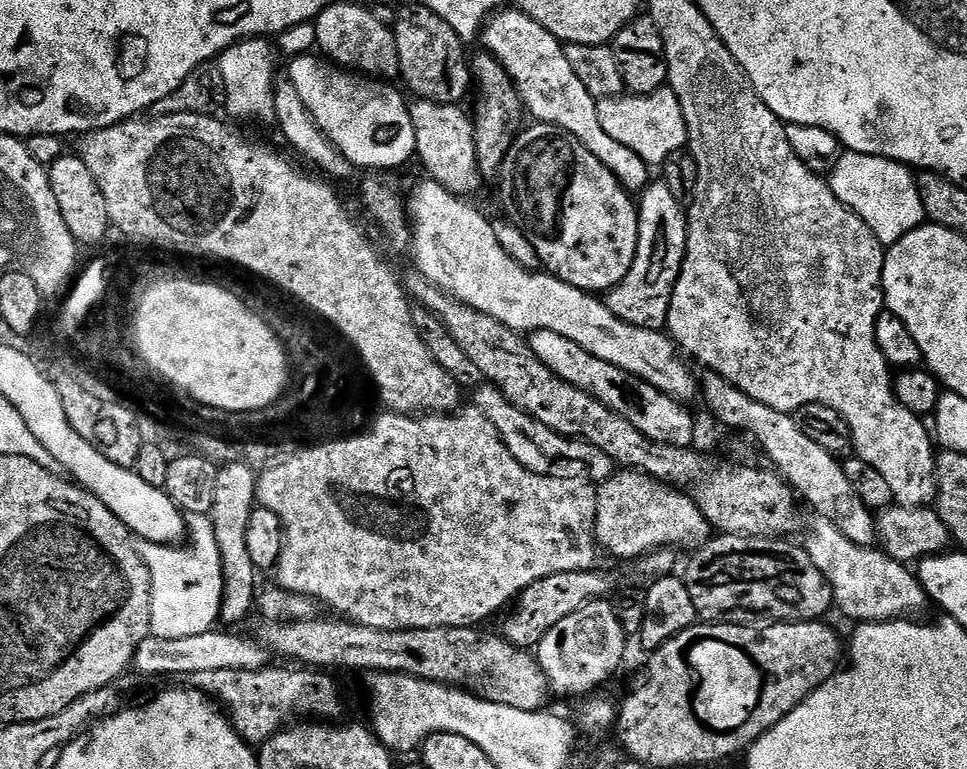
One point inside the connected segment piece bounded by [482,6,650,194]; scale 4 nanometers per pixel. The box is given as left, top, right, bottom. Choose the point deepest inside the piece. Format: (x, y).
(536, 61)

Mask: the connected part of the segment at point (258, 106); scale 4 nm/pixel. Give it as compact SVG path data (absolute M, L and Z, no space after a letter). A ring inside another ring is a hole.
M268 38L240 40L220 53L218 63L222 70L224 83L224 102L226 112L240 120L268 120L276 115L274 98L276 97L276 56L277 49Z

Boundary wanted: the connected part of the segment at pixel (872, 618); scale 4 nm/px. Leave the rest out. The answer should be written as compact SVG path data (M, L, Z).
M813 519L808 528L808 556L832 587L835 607L841 608L850 619L860 624L873 624L883 620L912 618L930 601L926 590L917 580L917 573L909 565L890 558L875 547L855 545L842 532L826 520Z

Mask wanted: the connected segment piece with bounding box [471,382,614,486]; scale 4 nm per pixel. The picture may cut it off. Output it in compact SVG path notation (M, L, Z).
M487 382L471 393L471 403L482 414L486 414L486 422L498 430L506 450L518 458L518 462L526 470L539 476L550 478L578 478L586 480L593 486L599 486L603 480L609 480L614 471L614 465L609 456L602 454L598 446L590 446L585 440L571 440L568 436L558 434L542 422L538 422L530 414L526 414L502 390Z

